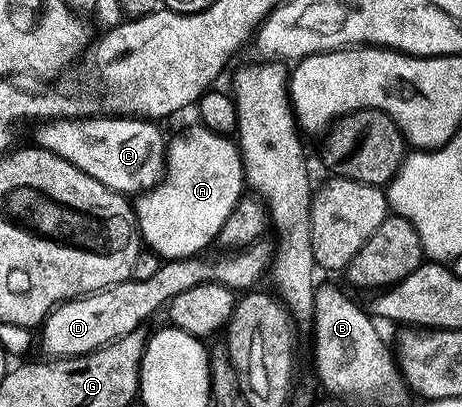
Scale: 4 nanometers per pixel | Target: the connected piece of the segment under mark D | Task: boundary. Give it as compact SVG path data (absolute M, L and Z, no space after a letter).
M258 241L247 250L229 253L221 259L210 257L191 258L185 261L166 262L161 271L147 281L124 281L113 288L100 293L90 294L76 301L67 302L52 310L42 324L43 333L39 335L40 346L46 356L53 359L60 357L80 357L103 349L121 338L138 332L143 323L151 318L162 306L168 306L177 296L207 283L218 283L234 291L249 291L272 268L273 247Z

